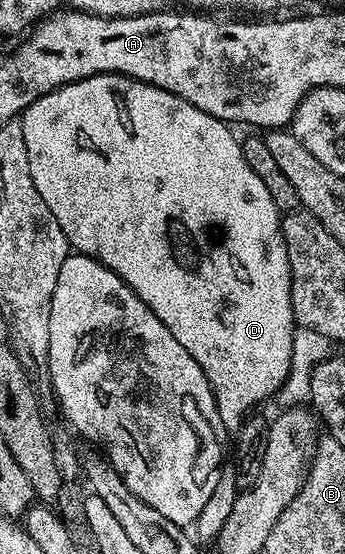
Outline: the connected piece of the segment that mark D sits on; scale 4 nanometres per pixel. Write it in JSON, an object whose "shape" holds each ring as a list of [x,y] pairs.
{"shape":[[[95,74],[65,86],[57,86],[56,89],[51,90],[46,96],[34,100],[34,104],[30,104],[22,115],[22,132],[26,135],[26,152],[30,152],[30,177],[34,180],[34,188],[38,188],[38,192],[42,195],[42,200],[46,200],[50,212],[54,212],[54,220],[58,220],[58,224],[62,227],[62,232],[66,232],[66,240],[69,247],[75,253],[85,254],[87,258],[97,258],[103,266],[110,268],[110,272],[114,272],[119,276],[140,297],[142,304],[149,306],[154,312],[154,316],[158,316],[158,320],[162,320],[162,324],[166,324],[166,328],[170,328],[170,336],[174,336],[174,340],[178,340],[178,344],[182,344],[182,348],[186,348],[186,352],[190,352],[190,356],[194,356],[196,363],[204,370],[206,380],[212,385],[212,391],[216,397],[218,416],[222,416],[222,424],[225,431],[228,432],[239,430],[244,419],[259,407],[256,405],[259,402],[266,401],[267,398],[269,401],[286,380],[286,376],[290,372],[292,341],[298,329],[296,317],[292,315],[292,273],[290,272],[290,260],[286,252],[286,240],[282,236],[282,228],[280,227],[282,212],[276,207],[274,200],[270,200],[270,192],[266,188],[266,184],[262,184],[262,180],[258,180],[257,174],[254,173],[254,168],[250,168],[250,164],[246,164],[246,156],[244,155],[241,139],[239,137],[236,139],[232,135],[232,130],[233,127],[229,123],[221,122],[219,118],[202,112],[202,108],[194,108],[194,104],[182,100],[178,95],[166,92],[157,86],[148,86],[146,83],[137,80],[137,78],[131,78],[125,74]]]}

